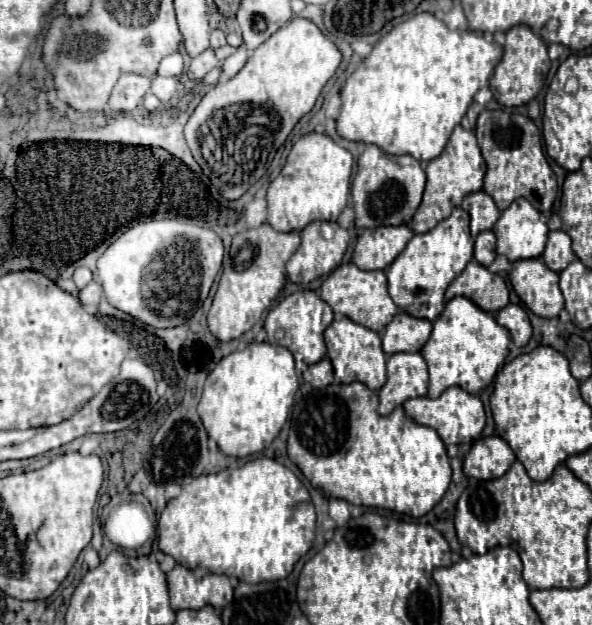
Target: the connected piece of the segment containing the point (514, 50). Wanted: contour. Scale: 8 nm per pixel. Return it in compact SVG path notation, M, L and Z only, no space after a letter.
M524 24L512 26L508 30L508 34L506 34L504 56L502 56L500 64L496 66L492 78L490 78L492 94L504 106L526 104L544 86L544 76L546 76L548 70L550 70L550 58L548 58L548 46L546 46L546 42L530 26L524 26Z

